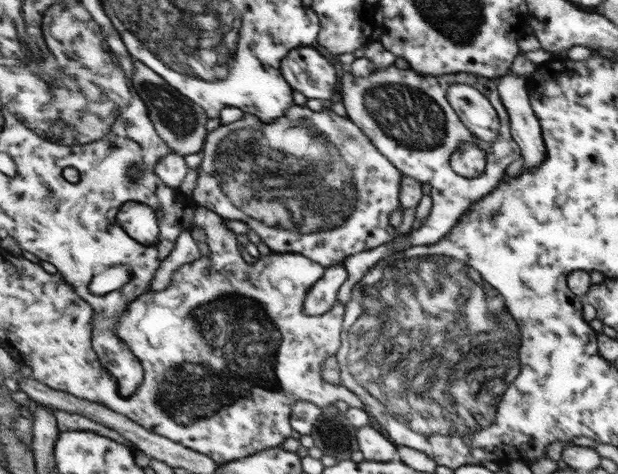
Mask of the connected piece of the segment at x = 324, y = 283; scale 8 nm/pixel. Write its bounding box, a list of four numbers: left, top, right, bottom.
[302,263,348,316]

